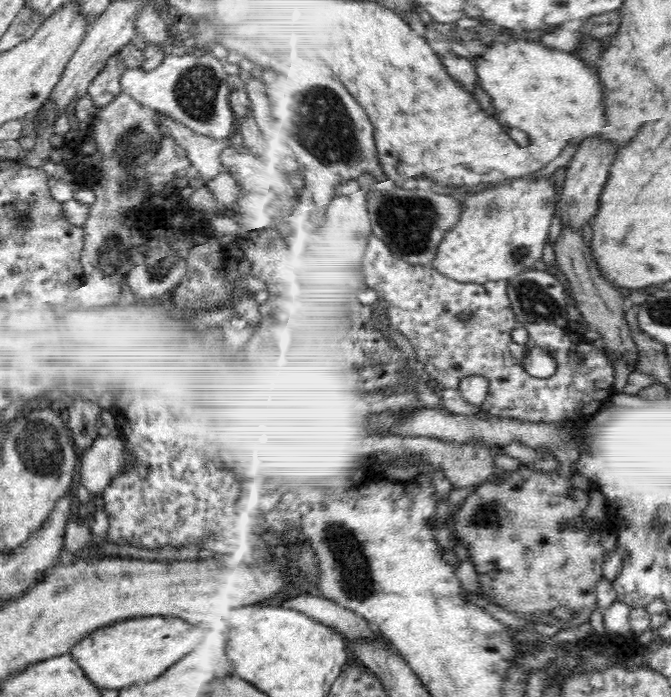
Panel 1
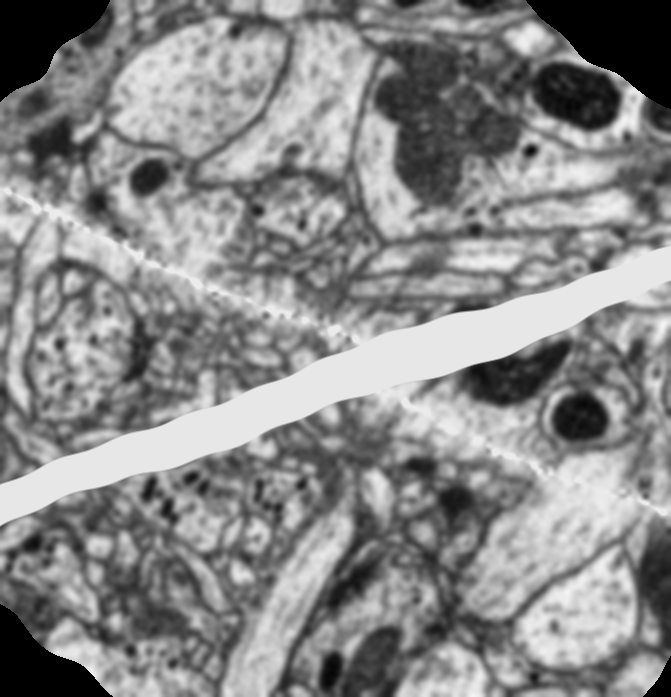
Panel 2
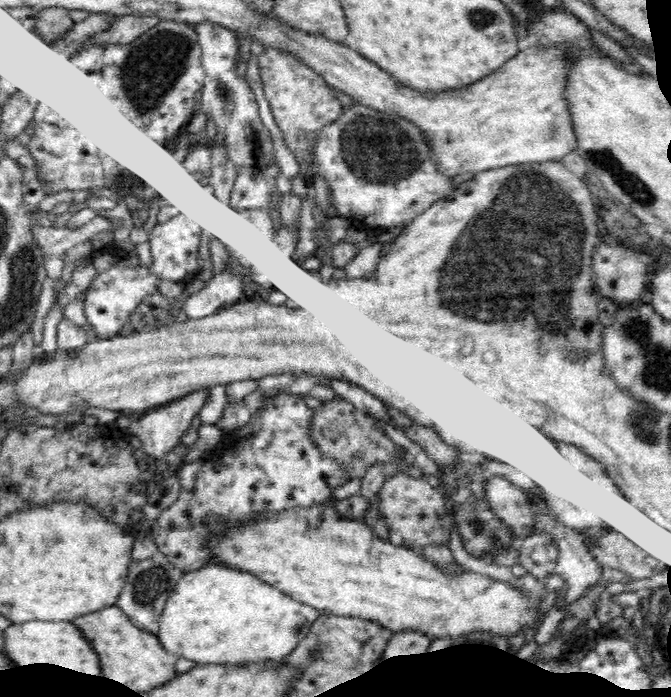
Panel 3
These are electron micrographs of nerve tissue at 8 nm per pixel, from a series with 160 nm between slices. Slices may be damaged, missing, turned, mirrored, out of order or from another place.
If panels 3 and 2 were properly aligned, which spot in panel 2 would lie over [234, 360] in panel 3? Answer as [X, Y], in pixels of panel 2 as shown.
[376, 452]

